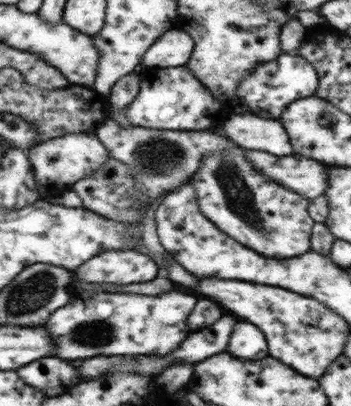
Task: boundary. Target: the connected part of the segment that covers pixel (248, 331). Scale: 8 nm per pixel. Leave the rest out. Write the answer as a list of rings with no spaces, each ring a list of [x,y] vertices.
[[[240,322],[234,326],[226,351],[232,356],[246,360],[260,360],[269,355],[264,334],[250,322]]]

